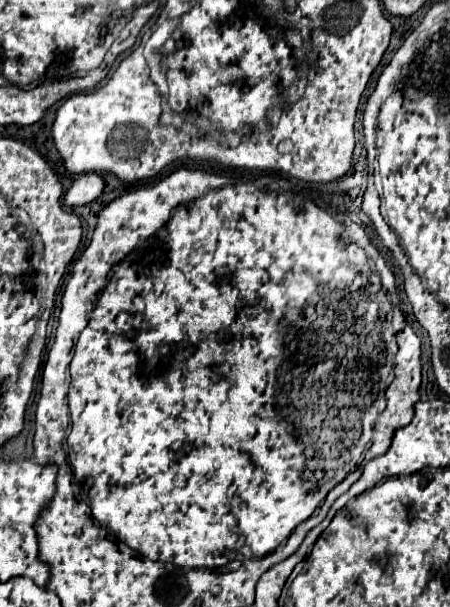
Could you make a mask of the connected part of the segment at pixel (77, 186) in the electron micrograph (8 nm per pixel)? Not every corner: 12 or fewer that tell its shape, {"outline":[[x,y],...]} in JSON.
{"outline":[[96,173],[78,177],[64,195],[66,207],[94,201],[104,189]]}

